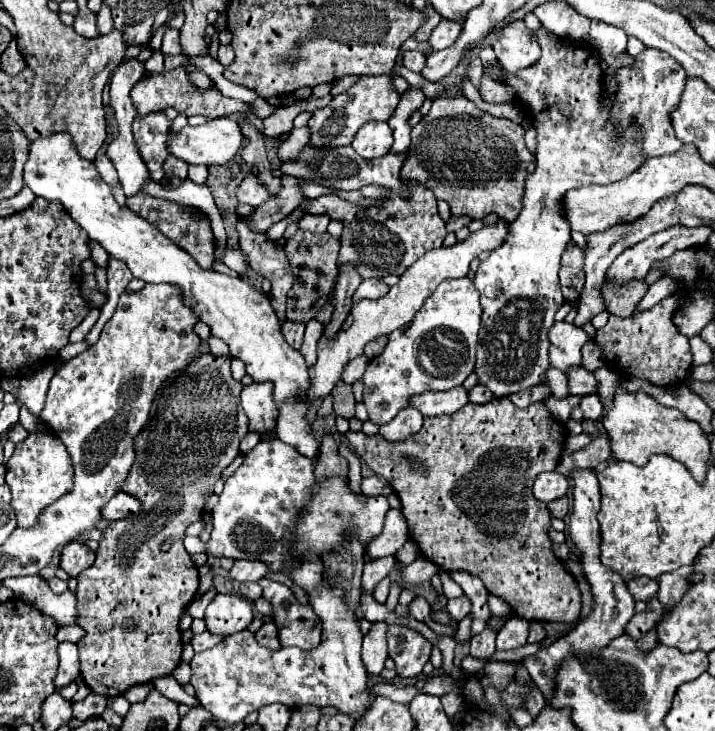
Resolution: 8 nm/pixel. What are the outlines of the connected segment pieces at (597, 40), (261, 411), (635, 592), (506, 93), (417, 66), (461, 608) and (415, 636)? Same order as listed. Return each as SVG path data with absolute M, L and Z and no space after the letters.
M592 21L590 27L590 43L596 47L600 55L622 55L626 53L626 33L614 25Z
M252 383L242 389L242 407L248 415L248 431L266 435L276 427L278 409L272 399L272 383Z
M636 577L636 579L628 581L626 585L628 585L630 595L636 601L648 601L648 599L652 599L658 593L658 583L648 579L648 577Z
M482 75L480 79L480 97L486 103L506 103L512 97L512 91L508 87L500 87L500 83L494 83L488 75Z
M404 51L404 53L402 53L402 63L404 63L404 67L408 67L410 71L420 73L420 69L422 69L424 63L426 63L426 55L420 53L420 51Z
M466 595L462 597L456 597L456 599L448 599L448 605L446 605L446 611L456 619L456 621L462 621L472 609L472 603Z
M390 625L388 649L390 649L390 657L396 663L398 677L408 679L422 673L424 665L430 659L432 643L414 629L408 629L402 625Z

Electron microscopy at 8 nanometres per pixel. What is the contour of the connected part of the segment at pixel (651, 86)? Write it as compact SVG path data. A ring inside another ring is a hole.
M646 47L638 57L634 57L634 65L618 69L616 75L618 75L618 87L616 87L618 93L612 105L612 115L614 115L612 125L618 125L620 131L626 125L630 125L630 121L636 121L644 129L646 159L656 155L676 153L682 141L676 139L672 131L670 113L678 107L680 95L684 91L684 81L686 81L684 67L676 63L668 53Z

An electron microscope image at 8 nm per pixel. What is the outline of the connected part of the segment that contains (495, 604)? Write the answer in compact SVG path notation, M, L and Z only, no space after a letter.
M488 595L488 607L490 607L490 613L496 615L496 617L500 617L500 615L510 615L510 613L512 613L510 605L508 605L504 599L494 597L494 595Z

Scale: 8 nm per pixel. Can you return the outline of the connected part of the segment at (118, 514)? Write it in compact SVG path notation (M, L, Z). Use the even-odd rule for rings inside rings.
M120 491L120 493L116 493L116 497L112 497L112 501L108 501L108 505L104 505L100 515L106 521L116 521L116 519L132 517L138 511L140 511L140 501L136 501L134 497Z

